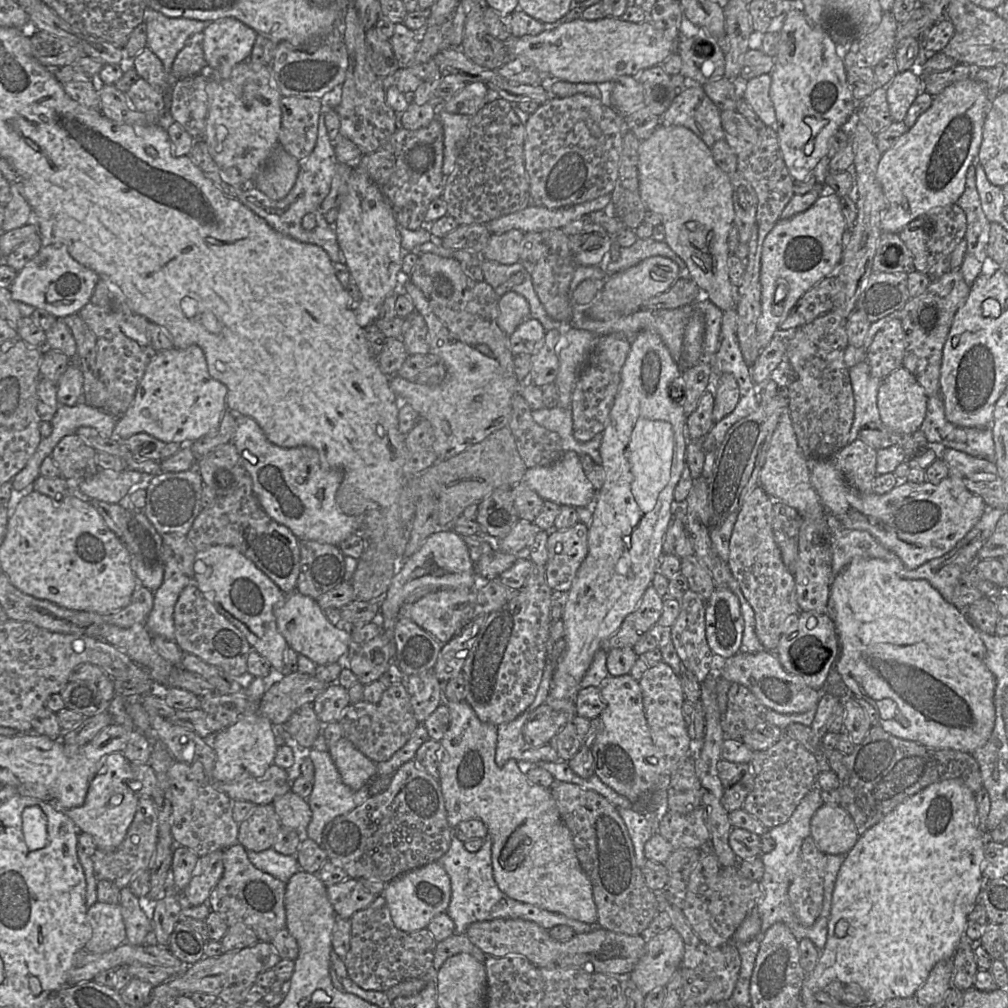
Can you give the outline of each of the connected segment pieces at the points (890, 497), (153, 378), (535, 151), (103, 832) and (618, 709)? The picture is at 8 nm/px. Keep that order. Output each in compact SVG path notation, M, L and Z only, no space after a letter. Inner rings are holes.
M832 457L808 461L811 484L826 513L836 517L846 529L862 530L871 534L882 546L896 554L909 570L916 569L954 549L979 522L987 509L984 500L968 490L956 477L948 476L938 484L928 481L916 484L907 482L906 478L898 479L897 485L888 493L863 495L850 489L841 472L835 467Z
M191 345L185 349L173 347L168 350L157 351L146 367L132 404L124 416L117 420L113 437L124 440L133 434L143 432L165 443L190 445L218 428L227 411L227 393L227 387L210 376L204 352L200 347Z
M574 94L565 98L550 98L529 115L525 124L524 134L524 166L529 178L530 204L534 206L544 206L547 208L559 208L593 200L600 196L611 194L618 176L619 160L622 151L623 134L626 131L624 117L620 115L612 106L606 106L594 97L585 94Z
M124 753L106 756L104 766L90 782L85 802L80 807L65 810L79 832L90 834L98 849L114 851L125 839L127 831L137 811L139 794L131 768L131 762Z
M630 674L608 677L600 686L604 708L599 717L602 729L598 733L591 751L594 756L594 775L618 794L637 802L651 796L656 790L668 791L669 776L658 773L650 731L647 725L642 691L638 681Z

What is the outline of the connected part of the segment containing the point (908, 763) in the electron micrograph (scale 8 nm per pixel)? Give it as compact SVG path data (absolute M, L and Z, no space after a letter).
M791 723L784 731L816 757L826 756L830 770L838 778L839 805L850 815L859 835L905 799L935 782L959 779L973 793L983 787L980 768L972 754L953 749L931 749L917 742L898 738L879 725L871 726L862 742L855 745L850 754L824 748L821 738L815 737L810 726Z

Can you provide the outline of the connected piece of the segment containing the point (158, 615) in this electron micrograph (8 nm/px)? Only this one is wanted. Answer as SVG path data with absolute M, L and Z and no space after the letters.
M173 556L165 563L163 581L154 592L153 607L145 623L151 638L159 636L168 641L175 640L174 608L184 588L193 583L193 579L183 574Z

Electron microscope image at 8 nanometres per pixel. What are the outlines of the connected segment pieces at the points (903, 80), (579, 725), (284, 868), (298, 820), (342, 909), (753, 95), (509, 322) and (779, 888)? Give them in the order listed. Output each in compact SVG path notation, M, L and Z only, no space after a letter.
M912 70L897 73L892 81L883 87L894 122L904 121L910 106L924 91L922 78L916 76Z
M574 716L553 738L550 745L556 748L561 760L569 761L581 748L590 728L590 719Z
M273 847L261 852L247 851L247 856L254 867L285 884L300 870L295 855L280 854Z
M290 790L276 798L272 804L282 826L297 831L301 835L301 840L302 837L306 837L306 829L312 817L307 799Z
M354 878L327 886L326 891L335 914L341 919L350 919L354 913L367 908L376 898Z
M762 74L743 82L740 87L740 96L766 126L775 127L776 114L769 95L770 86L770 74Z
M506 292L498 300L497 323L507 336L510 336L524 320L530 318L529 313L527 300L516 292Z
M813 786L801 799L790 818L784 824L767 830L768 836L775 842L775 847L772 851L760 855L760 859L764 865L764 873L759 881L761 895L756 902L755 908L761 919L762 934L776 922L782 922L790 929L797 941L800 942L802 939L808 938L822 951L827 941L833 890L838 871L845 859L845 855L825 854L826 866L823 878L822 910L812 926L804 927L799 923L788 896L788 888L797 875L802 843L806 837L811 835L811 818L816 810L824 804L820 791L821 788L819 786Z

